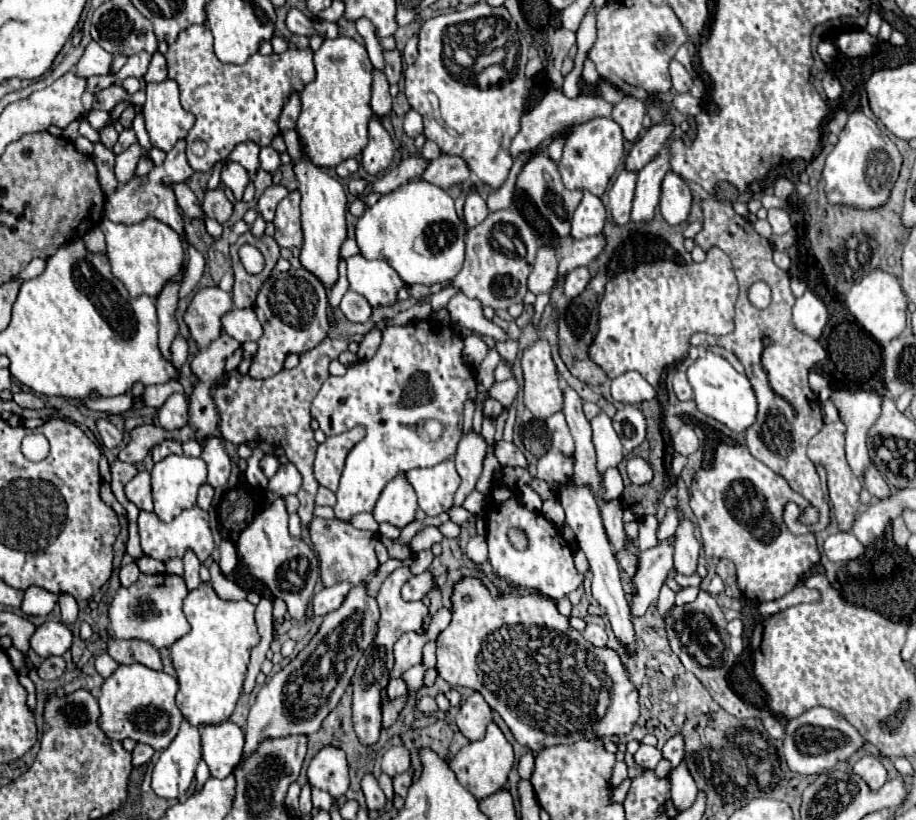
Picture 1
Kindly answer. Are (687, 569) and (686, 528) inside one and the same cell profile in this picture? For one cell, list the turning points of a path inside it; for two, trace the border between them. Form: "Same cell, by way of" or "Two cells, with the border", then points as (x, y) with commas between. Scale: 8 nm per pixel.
Same cell, by way of (685, 559)

